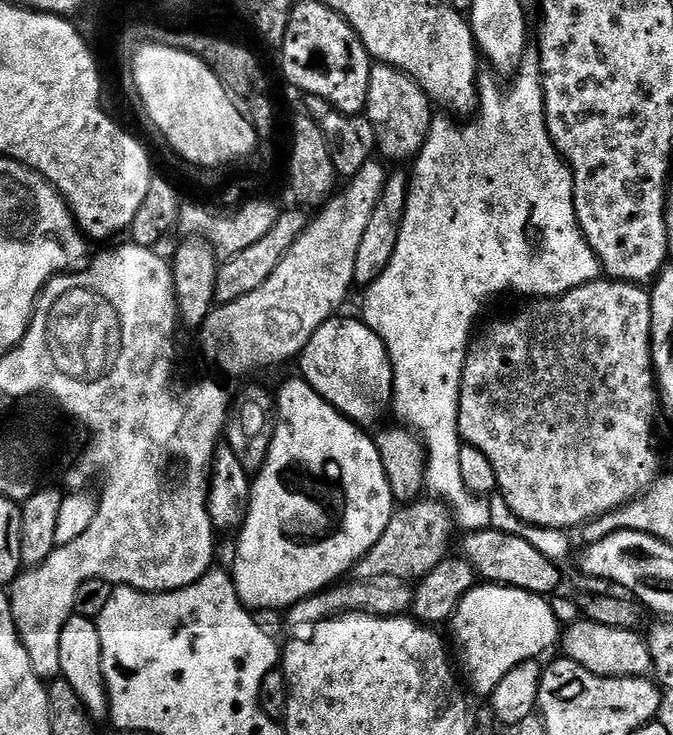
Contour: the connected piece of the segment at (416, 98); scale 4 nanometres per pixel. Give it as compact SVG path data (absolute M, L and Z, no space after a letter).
M373 63L366 115L368 121L376 127L378 152L385 161L411 161L419 157L425 142L428 141L428 132L432 128L432 108L434 109L433 101L429 100L417 80L407 76L402 69L392 64Z

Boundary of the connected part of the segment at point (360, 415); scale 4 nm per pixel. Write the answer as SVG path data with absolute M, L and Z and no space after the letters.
M335 316L319 326L298 358L301 377L324 400L361 427L378 421L391 409L393 366L385 344L364 321Z

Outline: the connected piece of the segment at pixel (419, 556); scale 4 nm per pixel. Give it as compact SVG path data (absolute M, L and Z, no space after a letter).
M439 498L417 499L409 503L401 510L393 511L392 520L386 526L382 538L374 542L374 546L356 563L354 576L360 582L375 582L385 578L403 580L405 582L416 582L433 572L442 561L449 555L448 547L452 544L452 526L454 528L454 515L451 508Z

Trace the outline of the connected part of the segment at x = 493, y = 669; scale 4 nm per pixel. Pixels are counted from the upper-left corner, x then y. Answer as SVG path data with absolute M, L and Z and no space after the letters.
M485 583L481 586L474 586L456 607L456 615L450 621L452 632L456 635L456 648L460 651L458 664L468 675L472 688L478 695L484 698L491 697L492 692L498 686L508 671L514 670L520 663L527 660L535 660L542 657L547 648L557 647L562 636L562 624L556 621L556 612L547 603L545 597L538 596L534 592L527 592L521 588L510 588L502 584Z

